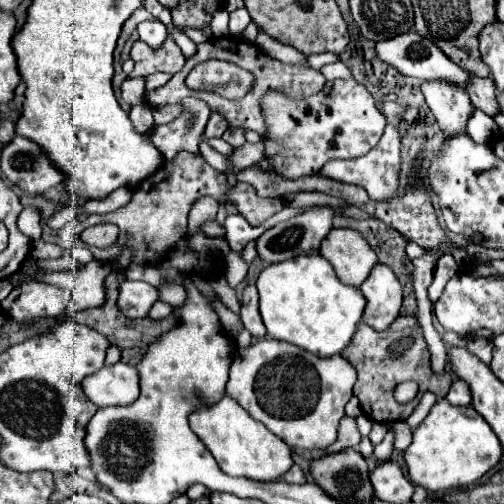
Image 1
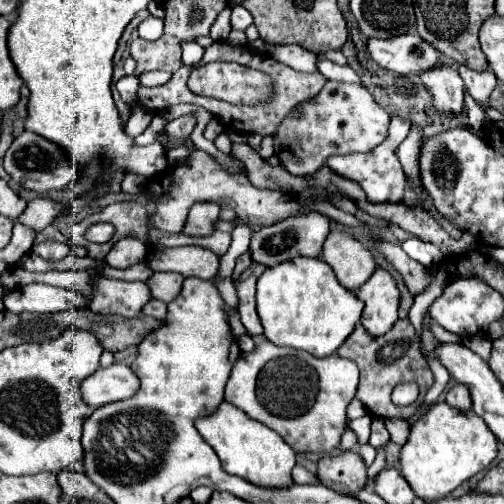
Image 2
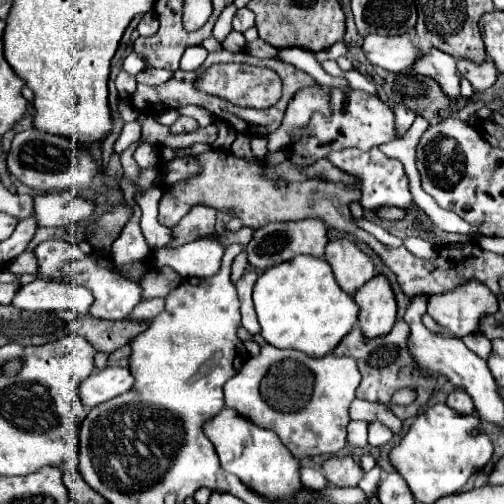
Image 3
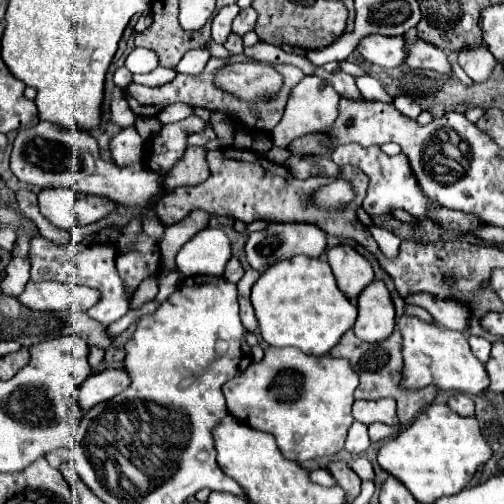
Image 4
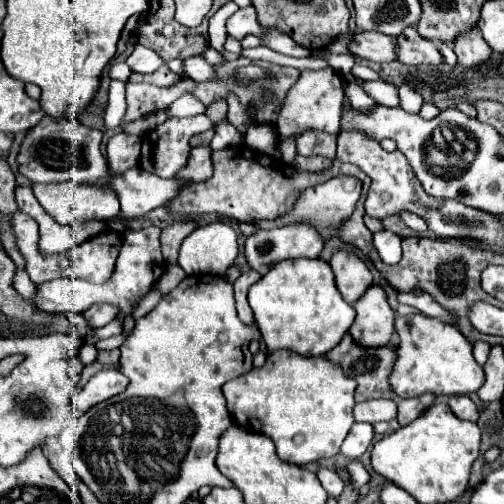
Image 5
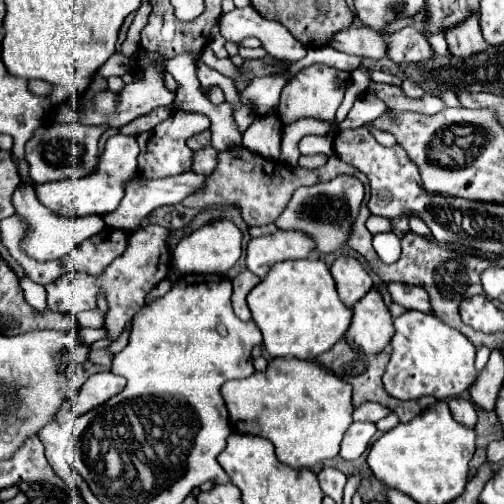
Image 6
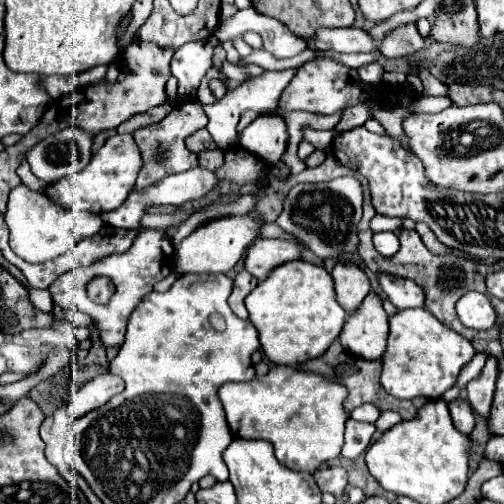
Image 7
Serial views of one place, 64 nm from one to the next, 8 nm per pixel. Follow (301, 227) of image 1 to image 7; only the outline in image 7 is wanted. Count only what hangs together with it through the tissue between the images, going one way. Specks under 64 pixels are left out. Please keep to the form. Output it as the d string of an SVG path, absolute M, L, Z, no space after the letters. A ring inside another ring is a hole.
M260 238L252 248L246 252L246 270L256 276L258 280L264 280L274 268L296 260L300 256L300 246L288 240L270 240Z

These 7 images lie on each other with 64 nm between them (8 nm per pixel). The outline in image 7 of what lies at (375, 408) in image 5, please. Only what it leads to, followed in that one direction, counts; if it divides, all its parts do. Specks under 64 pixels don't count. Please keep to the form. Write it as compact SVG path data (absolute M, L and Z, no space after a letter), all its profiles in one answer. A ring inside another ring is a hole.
M364 404L364 406L358 406L350 412L350 416L354 420L362 420L362 422L374 422L378 416L380 416L380 410L376 410L372 404Z

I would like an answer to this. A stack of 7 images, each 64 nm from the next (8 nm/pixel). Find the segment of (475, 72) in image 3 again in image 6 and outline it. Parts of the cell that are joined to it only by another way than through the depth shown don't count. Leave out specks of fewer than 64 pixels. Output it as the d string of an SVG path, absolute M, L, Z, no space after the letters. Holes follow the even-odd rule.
M472 12L466 20L458 22L452 28L446 28L444 38L448 42L448 48L454 56L470 56L470 52L480 52L486 50L486 40L480 34L480 24L478 24L478 14Z

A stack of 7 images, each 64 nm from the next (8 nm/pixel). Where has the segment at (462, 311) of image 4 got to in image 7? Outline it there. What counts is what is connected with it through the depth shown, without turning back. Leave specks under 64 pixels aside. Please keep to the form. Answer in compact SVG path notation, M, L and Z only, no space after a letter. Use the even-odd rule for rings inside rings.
M378 272L378 280L388 300L396 308L422 308L424 306L424 290L402 276L392 276L388 272Z

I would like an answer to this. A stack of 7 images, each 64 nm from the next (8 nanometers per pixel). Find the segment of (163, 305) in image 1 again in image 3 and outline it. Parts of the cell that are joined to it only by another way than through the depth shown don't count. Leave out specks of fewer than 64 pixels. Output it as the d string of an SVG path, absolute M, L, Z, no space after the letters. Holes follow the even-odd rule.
M152 298L152 300L142 300L130 314L132 322L138 320L152 320L154 316L158 316L164 310L164 298Z

